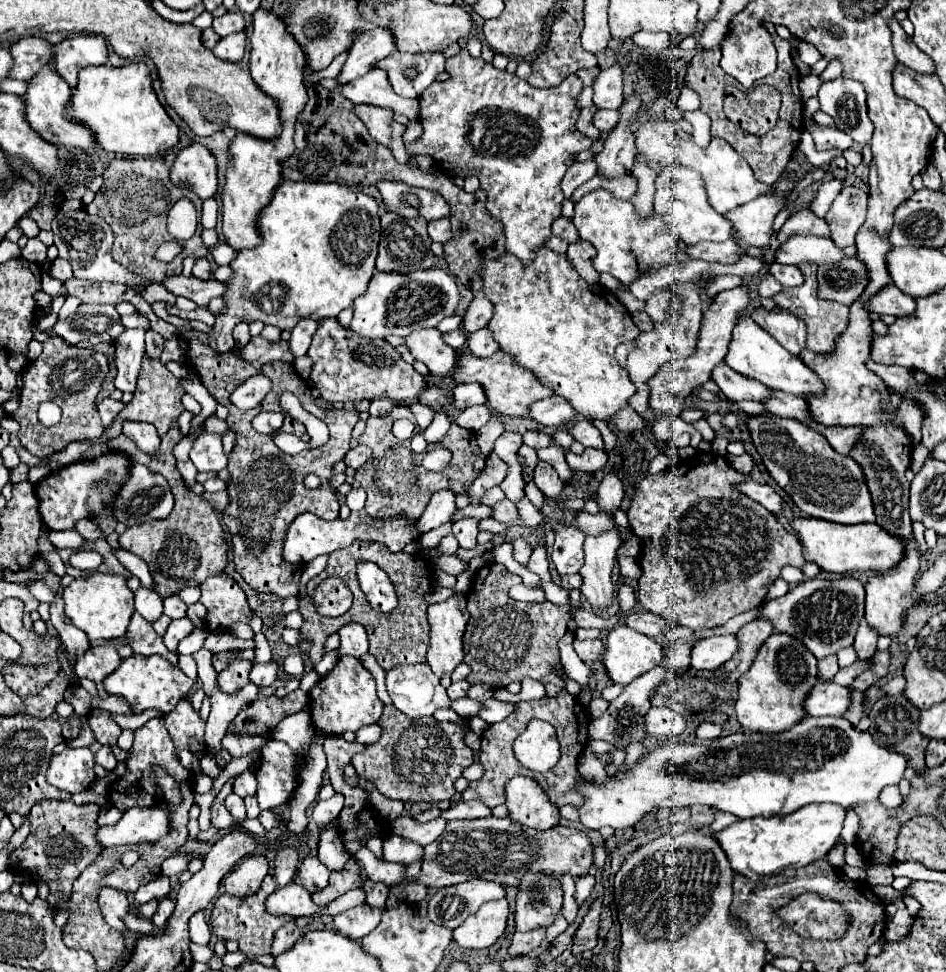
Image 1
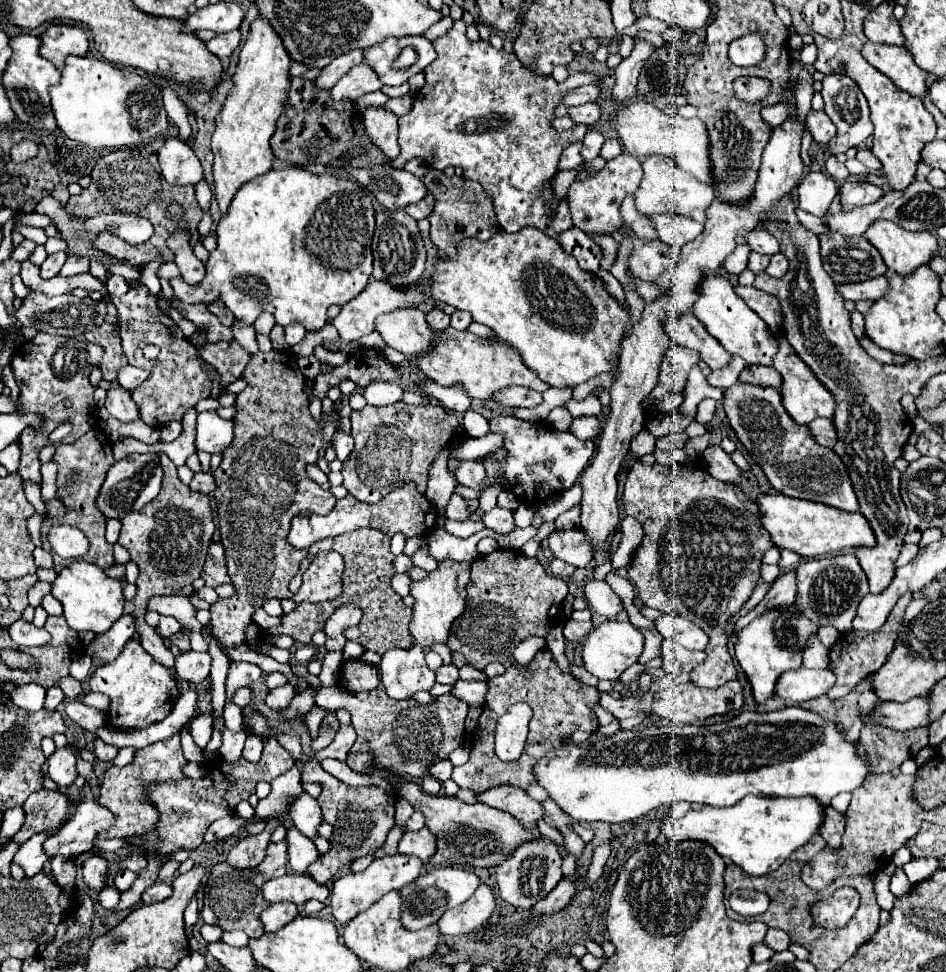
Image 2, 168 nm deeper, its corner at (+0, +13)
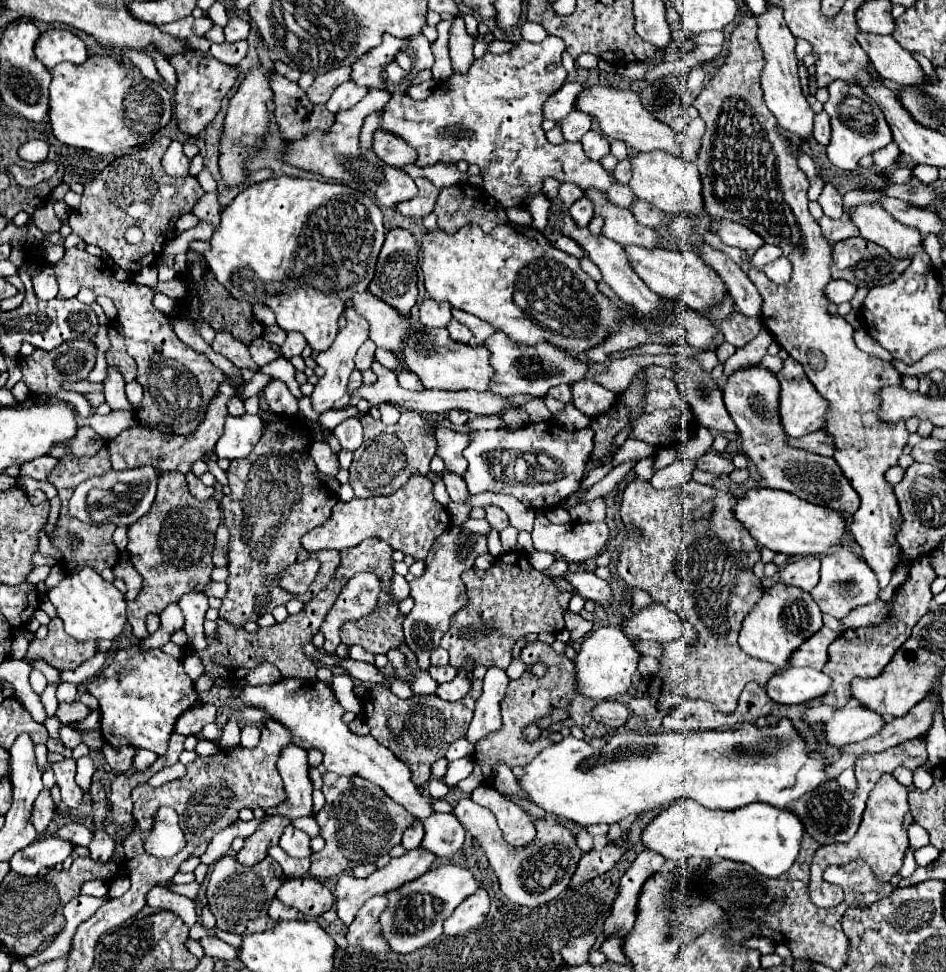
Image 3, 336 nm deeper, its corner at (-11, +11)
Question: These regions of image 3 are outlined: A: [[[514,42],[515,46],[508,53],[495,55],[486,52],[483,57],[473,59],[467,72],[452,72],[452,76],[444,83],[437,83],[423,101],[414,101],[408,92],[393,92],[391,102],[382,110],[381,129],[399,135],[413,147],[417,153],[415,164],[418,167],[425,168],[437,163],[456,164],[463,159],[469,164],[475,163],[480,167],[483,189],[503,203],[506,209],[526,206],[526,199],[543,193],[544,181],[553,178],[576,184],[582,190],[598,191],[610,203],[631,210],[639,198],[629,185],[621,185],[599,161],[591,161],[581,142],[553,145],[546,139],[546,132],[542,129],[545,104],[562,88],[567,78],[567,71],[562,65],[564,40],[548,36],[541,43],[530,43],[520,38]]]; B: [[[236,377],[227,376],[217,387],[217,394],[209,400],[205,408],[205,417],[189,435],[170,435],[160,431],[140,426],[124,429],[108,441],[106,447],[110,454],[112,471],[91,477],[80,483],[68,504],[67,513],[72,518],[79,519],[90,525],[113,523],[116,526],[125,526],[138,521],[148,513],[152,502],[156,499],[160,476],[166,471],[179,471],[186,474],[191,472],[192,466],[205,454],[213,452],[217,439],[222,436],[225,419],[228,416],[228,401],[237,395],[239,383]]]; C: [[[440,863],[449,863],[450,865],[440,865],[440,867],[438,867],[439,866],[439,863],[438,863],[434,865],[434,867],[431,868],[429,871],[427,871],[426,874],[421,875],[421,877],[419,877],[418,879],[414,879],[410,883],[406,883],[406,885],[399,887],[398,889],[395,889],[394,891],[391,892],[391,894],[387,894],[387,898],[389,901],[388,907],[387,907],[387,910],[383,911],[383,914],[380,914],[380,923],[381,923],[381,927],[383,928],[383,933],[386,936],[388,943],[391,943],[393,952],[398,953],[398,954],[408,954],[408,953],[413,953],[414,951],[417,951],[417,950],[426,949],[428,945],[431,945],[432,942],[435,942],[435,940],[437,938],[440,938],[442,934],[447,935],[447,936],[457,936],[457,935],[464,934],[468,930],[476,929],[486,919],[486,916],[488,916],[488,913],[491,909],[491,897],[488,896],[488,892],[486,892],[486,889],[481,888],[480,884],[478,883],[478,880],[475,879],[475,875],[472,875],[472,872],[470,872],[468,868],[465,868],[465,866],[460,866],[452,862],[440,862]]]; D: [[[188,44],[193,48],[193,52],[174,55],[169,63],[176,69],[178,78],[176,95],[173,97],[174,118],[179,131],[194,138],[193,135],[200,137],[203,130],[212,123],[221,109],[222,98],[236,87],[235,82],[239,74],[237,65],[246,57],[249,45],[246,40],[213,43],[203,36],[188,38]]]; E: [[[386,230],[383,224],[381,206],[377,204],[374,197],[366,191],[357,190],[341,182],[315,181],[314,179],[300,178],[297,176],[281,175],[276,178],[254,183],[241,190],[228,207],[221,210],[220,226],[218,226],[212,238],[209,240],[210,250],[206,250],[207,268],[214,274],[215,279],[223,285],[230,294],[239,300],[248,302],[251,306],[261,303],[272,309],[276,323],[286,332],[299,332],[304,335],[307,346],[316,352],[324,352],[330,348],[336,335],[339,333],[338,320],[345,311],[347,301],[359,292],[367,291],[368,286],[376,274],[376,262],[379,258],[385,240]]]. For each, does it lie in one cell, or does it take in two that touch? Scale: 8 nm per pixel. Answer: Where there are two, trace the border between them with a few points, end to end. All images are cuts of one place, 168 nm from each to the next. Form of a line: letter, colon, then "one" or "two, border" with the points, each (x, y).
A: one
B: two, border (113, 470), (153, 464), (162, 472)
C: two, border (480, 888), (470, 894), (443, 921), (443, 933)
D: two, border (193, 50), (203, 51), (226, 64), (236, 66)
E: one

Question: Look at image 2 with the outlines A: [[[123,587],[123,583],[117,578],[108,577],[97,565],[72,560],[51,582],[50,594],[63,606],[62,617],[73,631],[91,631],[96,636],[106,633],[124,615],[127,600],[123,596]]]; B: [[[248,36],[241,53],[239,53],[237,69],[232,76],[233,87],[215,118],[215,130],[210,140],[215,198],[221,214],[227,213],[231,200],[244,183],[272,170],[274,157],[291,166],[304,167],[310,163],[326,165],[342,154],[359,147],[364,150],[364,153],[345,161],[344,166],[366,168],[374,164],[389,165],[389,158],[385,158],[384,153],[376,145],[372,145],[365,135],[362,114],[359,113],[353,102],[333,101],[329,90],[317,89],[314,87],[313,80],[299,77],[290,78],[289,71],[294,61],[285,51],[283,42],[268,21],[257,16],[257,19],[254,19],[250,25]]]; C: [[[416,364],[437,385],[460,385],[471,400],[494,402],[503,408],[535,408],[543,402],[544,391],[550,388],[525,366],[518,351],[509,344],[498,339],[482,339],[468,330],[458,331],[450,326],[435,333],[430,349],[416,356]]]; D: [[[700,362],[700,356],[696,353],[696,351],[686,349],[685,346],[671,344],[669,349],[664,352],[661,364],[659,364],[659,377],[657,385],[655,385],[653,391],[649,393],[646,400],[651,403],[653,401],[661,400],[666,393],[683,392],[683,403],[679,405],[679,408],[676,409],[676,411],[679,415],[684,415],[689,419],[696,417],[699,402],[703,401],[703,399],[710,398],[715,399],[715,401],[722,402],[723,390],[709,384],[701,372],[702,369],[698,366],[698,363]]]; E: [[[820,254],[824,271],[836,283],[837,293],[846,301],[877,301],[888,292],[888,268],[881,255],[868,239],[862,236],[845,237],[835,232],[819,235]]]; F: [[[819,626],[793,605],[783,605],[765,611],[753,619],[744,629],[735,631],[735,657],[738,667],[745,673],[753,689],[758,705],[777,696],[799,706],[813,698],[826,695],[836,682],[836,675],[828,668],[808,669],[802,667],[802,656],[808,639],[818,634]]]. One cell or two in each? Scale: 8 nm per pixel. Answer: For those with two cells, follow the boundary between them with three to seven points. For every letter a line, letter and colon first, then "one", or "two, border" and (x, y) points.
A: one
B: two, border (290, 78), (283, 108), (276, 119), (274, 131), (269, 139), (270, 148), (274, 156)
C: two, border (541, 394), (533, 388), (511, 384), (496, 391), (486, 400)
D: two, border (697, 365), (688, 372), (683, 391)
E: two, border (886, 275), (881, 274), (859, 282), (836, 284)
F: two, border (801, 666), (784, 671), (776, 679), (774, 694)

